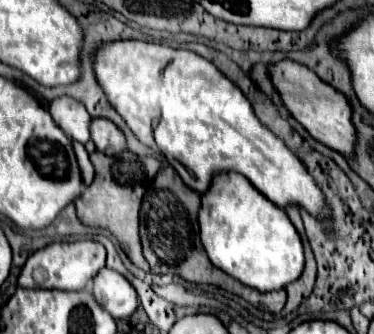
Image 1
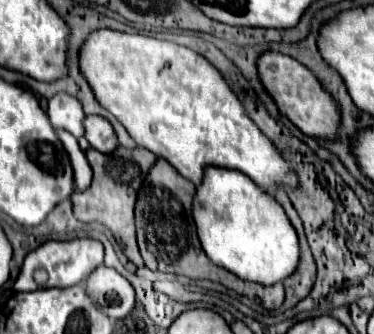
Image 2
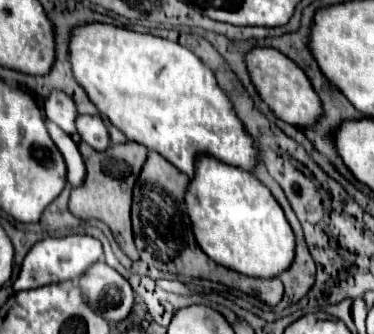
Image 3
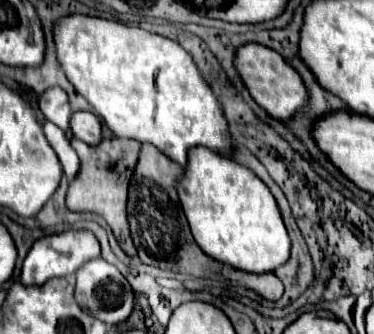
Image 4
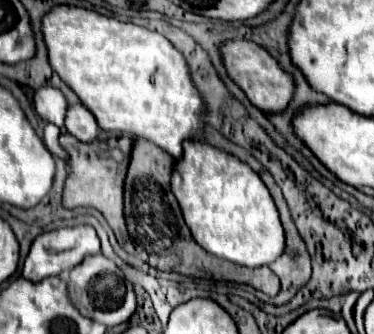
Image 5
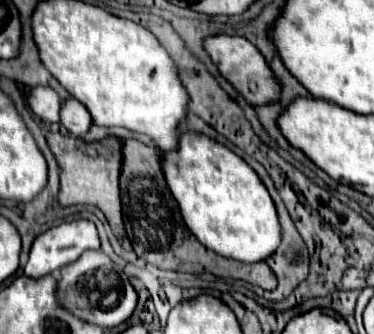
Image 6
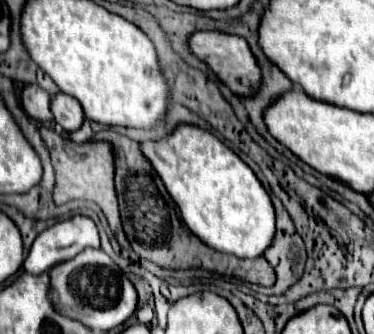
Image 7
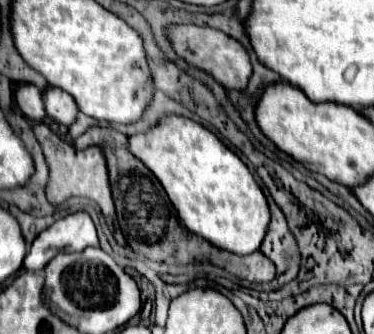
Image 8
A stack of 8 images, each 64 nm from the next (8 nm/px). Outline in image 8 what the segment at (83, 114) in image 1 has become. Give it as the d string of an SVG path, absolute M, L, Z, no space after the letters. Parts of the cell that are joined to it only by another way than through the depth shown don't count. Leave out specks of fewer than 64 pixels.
M32 84L18 88L16 104L24 112L24 116L30 120L38 122L38 120L46 118L46 110L44 110L44 102L42 102L42 90L32 86Z

